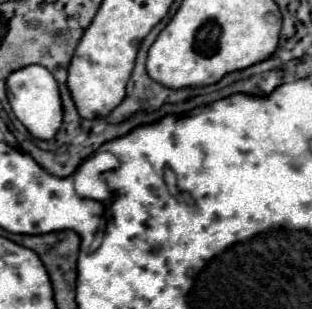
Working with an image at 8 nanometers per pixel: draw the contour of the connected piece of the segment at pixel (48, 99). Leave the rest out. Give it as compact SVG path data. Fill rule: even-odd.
M29 65L13 71L7 79L7 99L15 117L27 127L27 131L37 139L53 139L61 127L61 99L55 77L43 65Z

